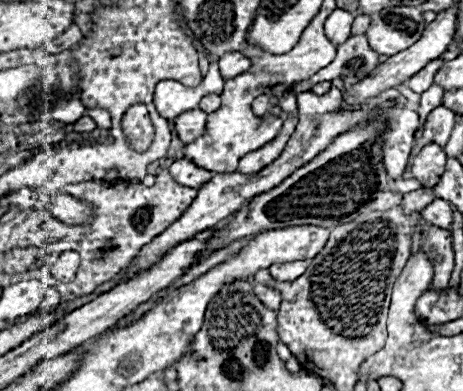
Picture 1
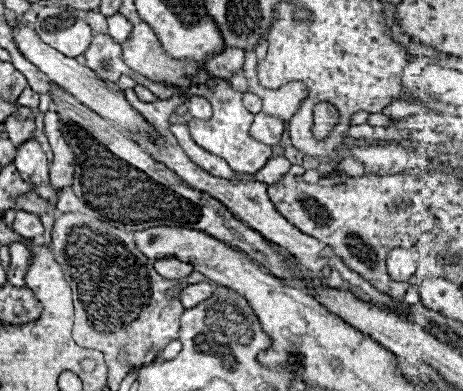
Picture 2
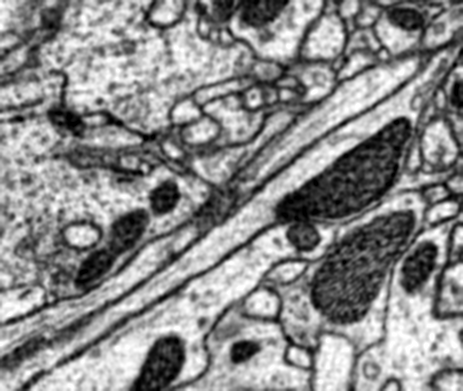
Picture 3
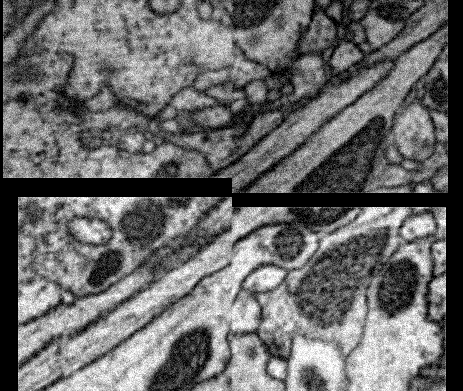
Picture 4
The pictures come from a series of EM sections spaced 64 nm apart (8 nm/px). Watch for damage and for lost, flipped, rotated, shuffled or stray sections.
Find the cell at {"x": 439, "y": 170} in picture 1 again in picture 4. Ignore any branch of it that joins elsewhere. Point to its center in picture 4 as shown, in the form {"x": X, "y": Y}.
{"x": 414, "y": 131}

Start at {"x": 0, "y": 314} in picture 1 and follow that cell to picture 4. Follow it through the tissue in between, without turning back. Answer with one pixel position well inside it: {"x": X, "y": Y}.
{"x": 30, "y": 300}

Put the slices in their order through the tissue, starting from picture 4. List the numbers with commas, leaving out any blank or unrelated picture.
4, 3, 2, 1

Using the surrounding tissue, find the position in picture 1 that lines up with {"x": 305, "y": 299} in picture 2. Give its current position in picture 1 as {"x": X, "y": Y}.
{"x": 160, "y": 298}

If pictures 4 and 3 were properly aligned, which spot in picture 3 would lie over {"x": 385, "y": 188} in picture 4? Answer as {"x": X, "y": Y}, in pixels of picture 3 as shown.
{"x": 408, "y": 190}

